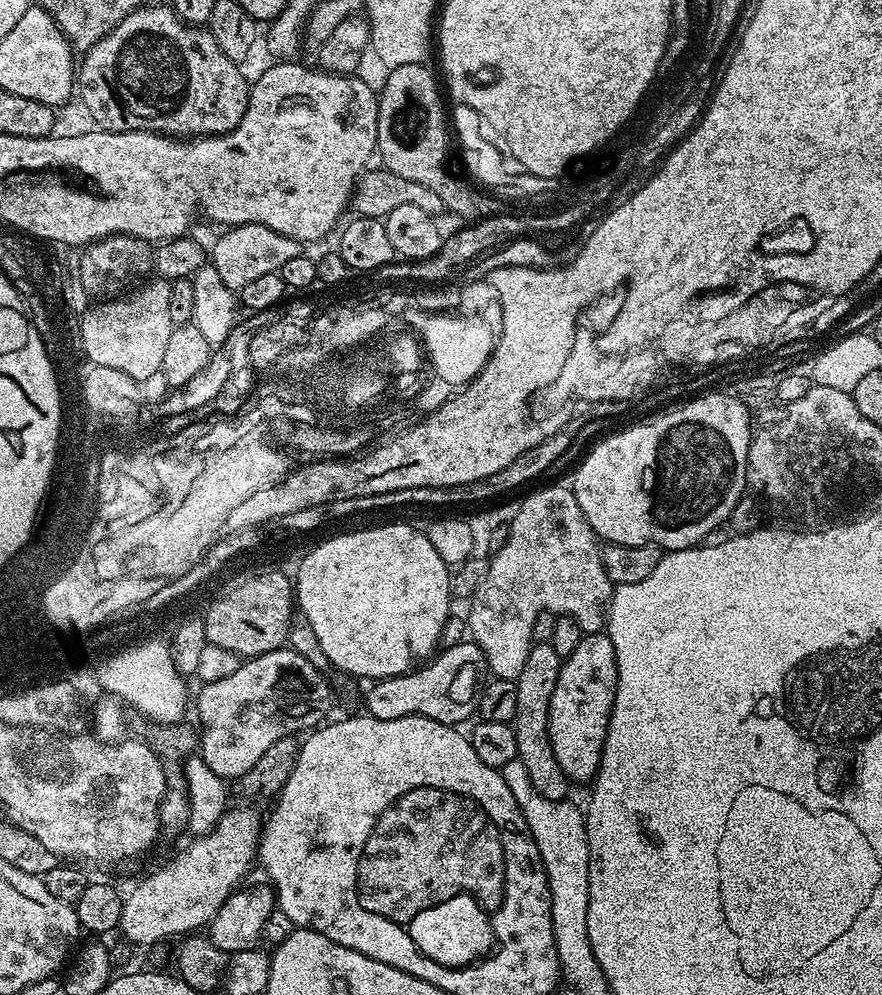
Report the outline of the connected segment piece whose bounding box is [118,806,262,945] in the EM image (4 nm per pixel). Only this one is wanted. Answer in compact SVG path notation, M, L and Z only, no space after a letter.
M229 807L210 831L192 838L192 841L173 860L166 861L157 872L150 873L141 884L134 885L132 893L124 896L118 932L119 935L125 936L123 939L129 945L154 944L158 940L168 940L171 936L180 938L203 929L226 902L228 896L241 887L240 879L247 874L248 867L257 859L262 831L262 816L252 809L255 807L244 807L248 808Z

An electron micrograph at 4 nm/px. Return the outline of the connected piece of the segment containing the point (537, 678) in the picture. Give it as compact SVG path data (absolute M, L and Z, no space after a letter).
M533 643L526 654L526 662L522 662L522 670L515 680L518 690L518 710L514 727L518 750L516 759L526 766L530 774L530 782L534 782L534 790L542 794L542 798L551 800L563 800L569 795L570 781L568 775L558 766L558 758L554 758L554 750L550 746L550 734L548 733L548 711L550 710L550 698L554 698L554 686L558 686L558 674L562 658L554 654L554 646Z

